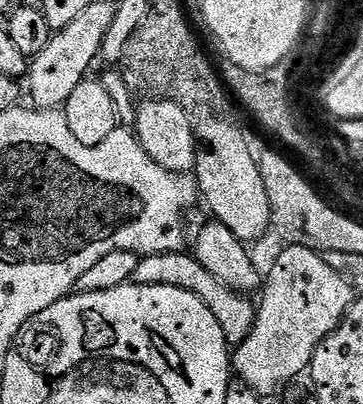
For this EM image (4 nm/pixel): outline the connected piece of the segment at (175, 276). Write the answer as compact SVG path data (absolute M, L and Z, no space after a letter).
M186 250L142 256L137 265L134 282L146 287L152 287L153 285L176 287L193 293L209 308L213 317L217 317L217 325L221 325L221 333L225 333L228 344L238 345L243 343L245 337L251 332L251 326L255 323L256 304L248 296L241 295L237 291L231 291L225 285L218 283L203 268L201 261L197 261L194 255Z

